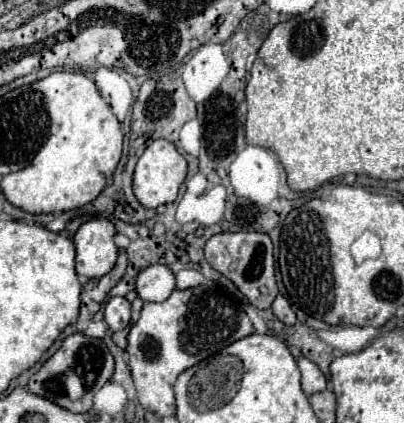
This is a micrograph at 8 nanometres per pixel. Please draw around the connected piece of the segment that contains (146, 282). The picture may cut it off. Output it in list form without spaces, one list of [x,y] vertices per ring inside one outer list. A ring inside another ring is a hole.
[[[151,264],[137,274],[135,290],[143,302],[163,302],[175,290],[175,276],[165,264]]]

